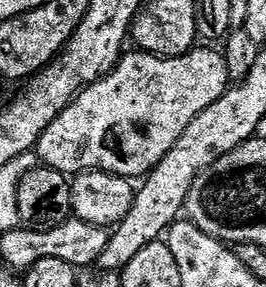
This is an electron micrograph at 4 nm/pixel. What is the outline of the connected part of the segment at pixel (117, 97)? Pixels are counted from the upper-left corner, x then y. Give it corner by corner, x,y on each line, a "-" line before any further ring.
195,47
189,53
179,57
155,57
153,53
141,51
127,52
109,75
97,81
95,85
89,85
68,108
60,111
60,115
52,122
52,127
48,127
48,131
44,131
44,135
40,135
36,150
39,162
46,165
49,169
55,169
67,175
77,175
88,173
91,169
101,169
104,173
115,173
118,177
145,178
146,174
152,172
160,163
160,159
164,159
164,155
168,155
168,151
172,151
172,147
176,147
176,139
180,139
180,135
184,135
184,130
188,127
188,123
192,123
192,119
196,119
196,115
200,115
200,111
212,107
212,103
216,103
216,99
224,96
228,86
231,84
232,78
226,66
225,56
221,52
213,53
210,49
213,48

